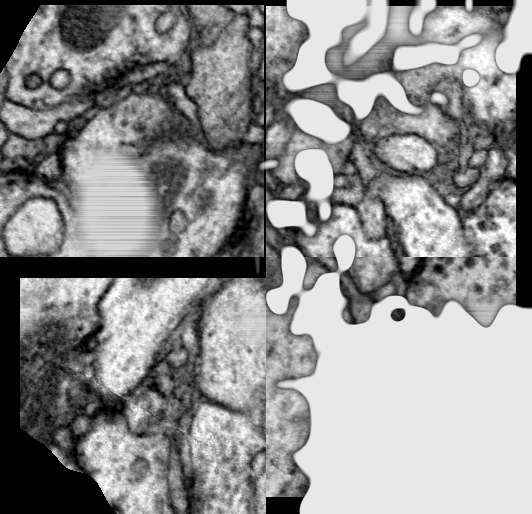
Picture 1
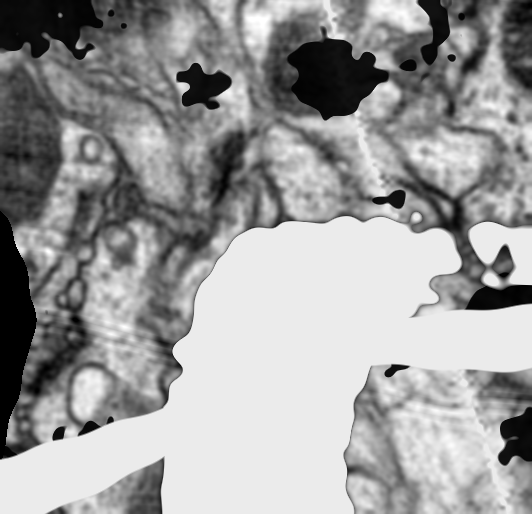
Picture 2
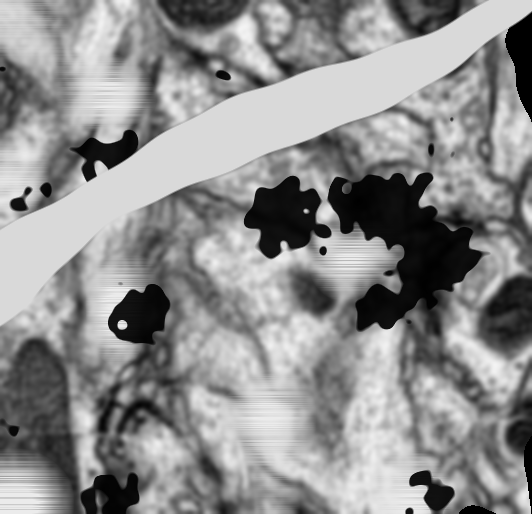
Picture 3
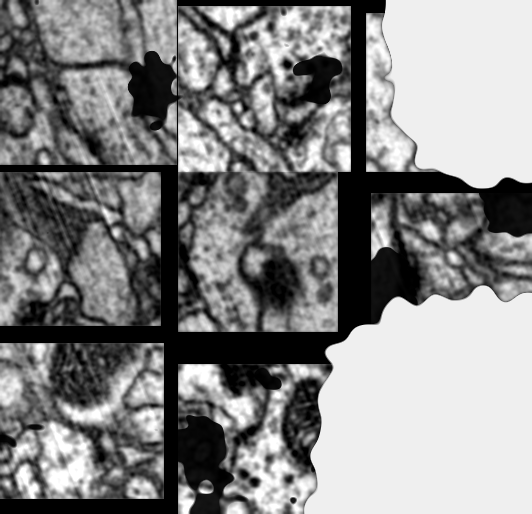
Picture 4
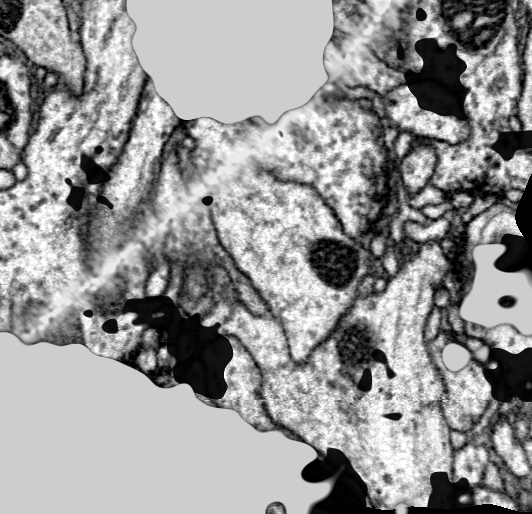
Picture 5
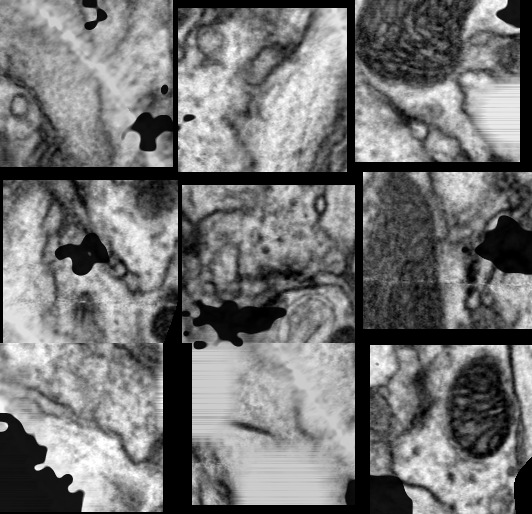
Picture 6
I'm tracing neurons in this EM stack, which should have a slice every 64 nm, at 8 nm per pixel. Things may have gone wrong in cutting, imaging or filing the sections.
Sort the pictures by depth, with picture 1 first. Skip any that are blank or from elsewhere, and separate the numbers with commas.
1, 4, 2, 6, 3, 5

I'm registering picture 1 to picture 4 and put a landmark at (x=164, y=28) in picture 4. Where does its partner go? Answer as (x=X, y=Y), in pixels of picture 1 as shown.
(x=272, y=375)

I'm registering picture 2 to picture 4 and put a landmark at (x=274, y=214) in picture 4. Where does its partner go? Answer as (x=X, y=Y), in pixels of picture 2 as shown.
(x=166, y=274)

